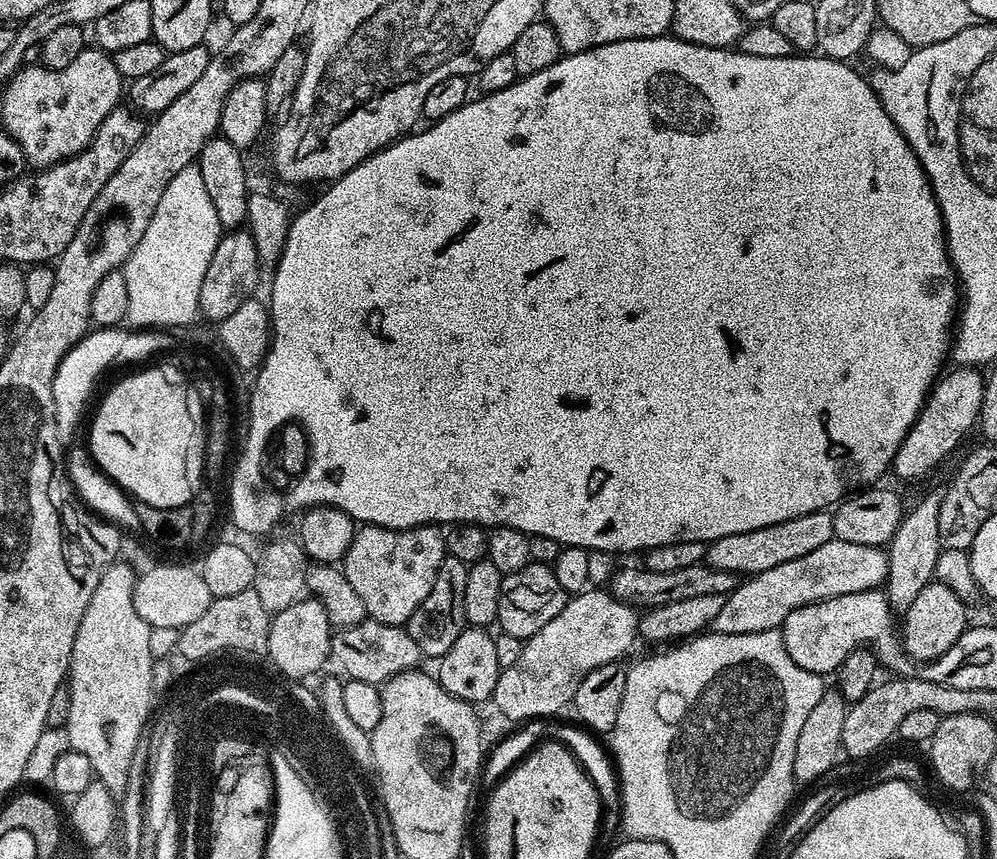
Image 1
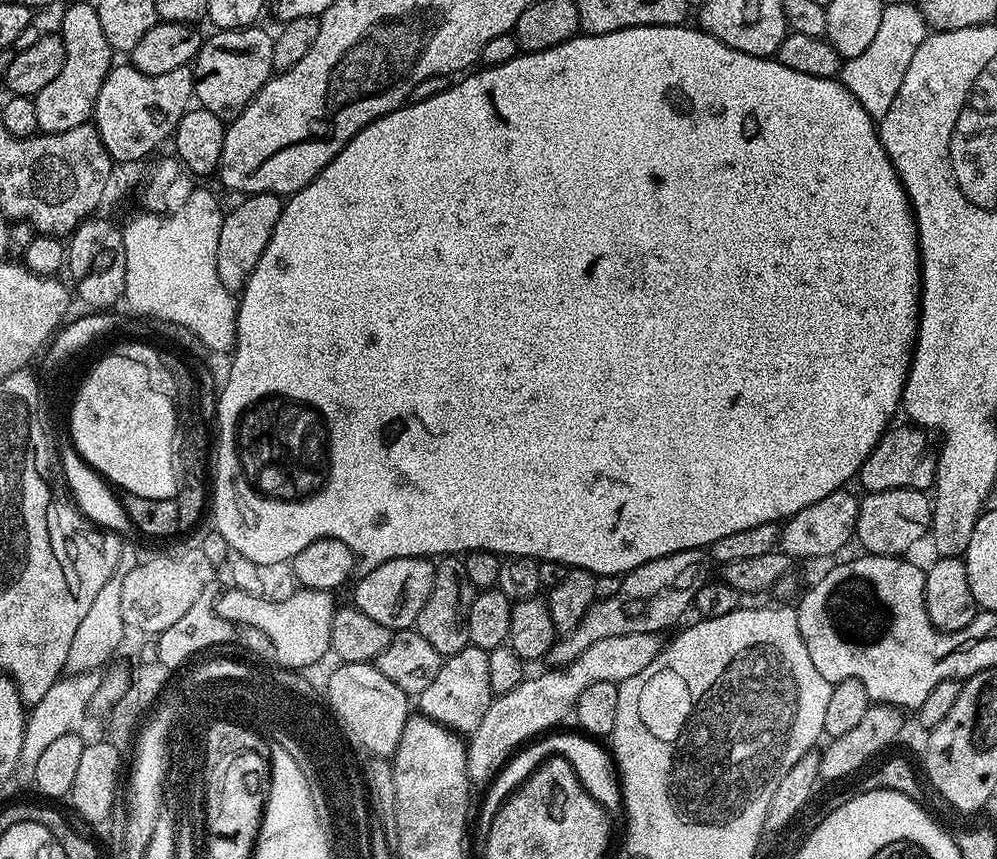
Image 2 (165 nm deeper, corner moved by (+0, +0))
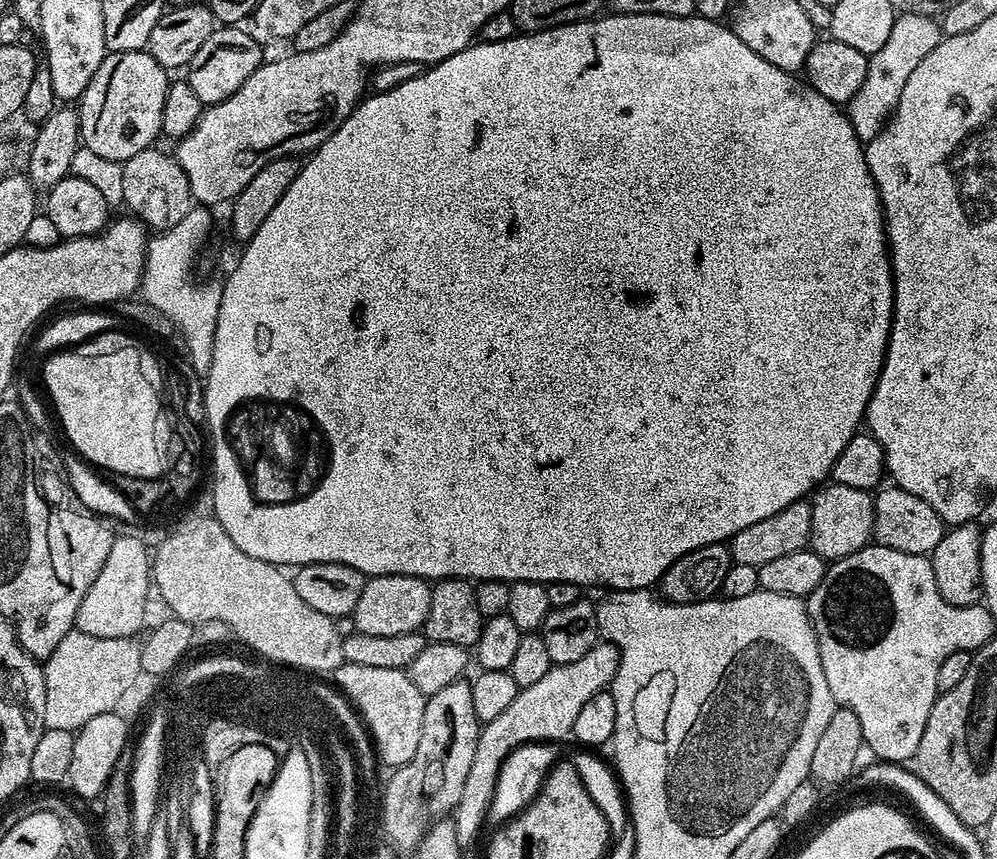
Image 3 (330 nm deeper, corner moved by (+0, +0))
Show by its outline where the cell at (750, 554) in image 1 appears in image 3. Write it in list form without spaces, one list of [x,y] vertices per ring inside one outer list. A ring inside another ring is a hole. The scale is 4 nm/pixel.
[[[828,482],[811,497],[810,503],[808,543],[811,551],[819,554],[825,562],[841,560],[868,547],[874,530],[874,496],[871,491]]]

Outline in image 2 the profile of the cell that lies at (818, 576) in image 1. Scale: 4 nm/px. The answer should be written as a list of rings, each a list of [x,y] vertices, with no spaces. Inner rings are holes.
[[[627,632],[618,634],[614,638],[602,638],[602,642],[594,642],[594,646],[582,650],[582,654],[578,654],[578,658],[574,658],[559,670],[548,670],[552,672],[544,672],[541,676],[529,675],[521,684],[514,686],[514,690],[510,690],[510,694],[495,697],[486,710],[485,716],[482,717],[482,722],[478,722],[478,726],[466,740],[469,781],[473,785],[487,785],[508,764],[514,750],[519,749],[525,742],[555,729],[552,727],[567,712],[569,715],[575,709],[578,694],[582,694],[582,690],[586,690],[586,686],[594,686],[594,682],[614,682],[620,685],[626,678],[634,678],[634,674],[638,674],[642,670],[646,670],[646,666],[650,666],[650,662],[659,654],[661,647],[661,637],[655,632]]]

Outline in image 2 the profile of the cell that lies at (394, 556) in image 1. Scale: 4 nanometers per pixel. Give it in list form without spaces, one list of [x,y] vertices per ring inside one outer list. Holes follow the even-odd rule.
[[[411,556],[410,558],[394,558],[390,562],[382,562],[376,568],[368,568],[360,581],[357,579],[356,600],[354,607],[362,610],[362,614],[370,614],[374,622],[393,630],[408,630],[413,627],[422,610],[426,606],[426,598],[430,598],[430,590],[434,586],[436,565],[427,556]]]

